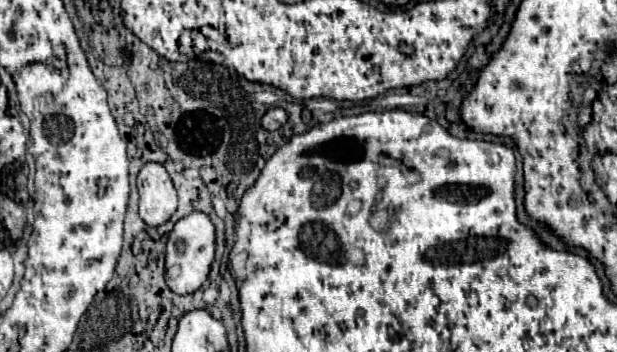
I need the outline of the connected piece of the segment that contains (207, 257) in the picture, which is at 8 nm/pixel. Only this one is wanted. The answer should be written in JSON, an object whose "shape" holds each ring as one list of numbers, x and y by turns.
{"shape":[[192,212,184,218,180,218,172,232,168,234,168,242,166,242,166,284,170,286,170,290,174,294,194,294,208,278,210,272,210,264,214,260,214,224,210,222,210,218,202,212]]}

